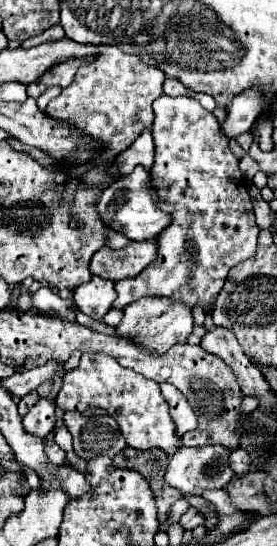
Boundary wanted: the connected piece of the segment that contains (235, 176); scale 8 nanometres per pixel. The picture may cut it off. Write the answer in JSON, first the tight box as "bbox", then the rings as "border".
{"bbox":[113,94,259,310],"border":[[[163,94],[153,102],[153,110],[155,164],[151,168],[151,180],[163,194],[161,208],[173,216],[173,224],[157,236],[157,258],[139,276],[115,284],[117,300],[113,306],[125,308],[143,296],[157,294],[189,304],[191,308],[201,304],[209,310],[229,270],[257,252],[259,226],[255,224],[249,188],[241,176],[239,160],[229,150],[229,140],[219,134],[219,122],[213,112],[205,110],[187,94]]]}

